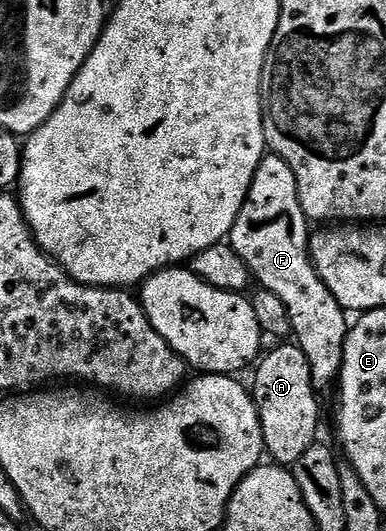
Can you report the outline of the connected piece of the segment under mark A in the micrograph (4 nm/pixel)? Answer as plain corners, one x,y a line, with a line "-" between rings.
281,342
278,348
273,348
264,353
260,357
259,363
256,365
256,376
253,379
253,385
251,387
251,395
254,400
257,401
257,413
261,419
261,429
263,430
263,438
265,439
265,451
278,465
281,466
292,466
296,460
303,458
303,454
307,451
310,446
318,443
319,436
317,436
317,427
321,424
321,408
317,405
317,396
319,396
318,389
313,386
313,375
311,374
311,365
307,354
303,354
303,350
297,347
296,343
293,342

